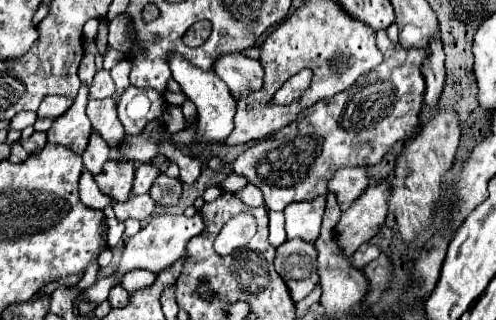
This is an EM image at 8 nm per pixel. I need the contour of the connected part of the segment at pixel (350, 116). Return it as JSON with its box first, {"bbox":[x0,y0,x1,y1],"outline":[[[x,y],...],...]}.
{"bbox":[234,31,426,211],"outline":[[[378,31],[378,49],[384,55],[384,61],[370,73],[362,75],[354,87],[338,93],[332,99],[320,101],[310,109],[304,109],[298,119],[280,129],[274,137],[258,141],[254,147],[244,151],[234,161],[234,173],[246,177],[264,193],[264,203],[270,211],[284,211],[286,205],[296,201],[310,201],[318,195],[326,195],[326,181],[334,175],[334,169],[340,167],[366,167],[376,165],[384,153],[396,143],[410,137],[418,127],[418,113],[424,101],[424,77],[420,73],[422,59],[426,57],[424,49],[402,49],[398,43],[392,43],[386,37],[386,31]]]}

